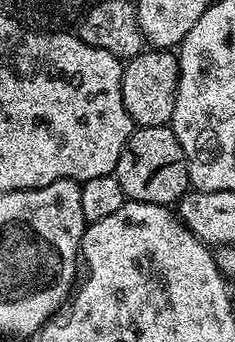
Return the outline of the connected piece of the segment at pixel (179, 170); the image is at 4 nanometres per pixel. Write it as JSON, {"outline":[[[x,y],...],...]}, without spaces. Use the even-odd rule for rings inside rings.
{"outline":[[[168,126],[137,127],[122,150],[122,158],[118,158],[114,174],[118,178],[118,186],[122,186],[125,197],[138,202],[172,206],[180,201],[190,188],[186,154],[175,133]]]}

